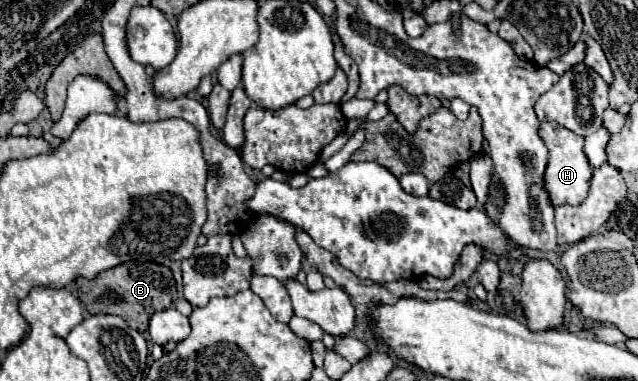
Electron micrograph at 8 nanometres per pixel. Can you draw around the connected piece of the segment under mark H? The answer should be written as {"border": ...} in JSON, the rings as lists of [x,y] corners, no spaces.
{"border":[[[541,122],[539,136],[543,138],[543,142],[549,150],[549,162],[547,162],[543,180],[545,180],[545,190],[551,198],[551,204],[555,208],[563,206],[563,204],[571,204],[571,206],[581,204],[587,196],[589,176],[591,176],[589,162],[585,160],[585,154],[583,154],[583,136],[569,132],[567,128],[559,126],[557,122]]]}

